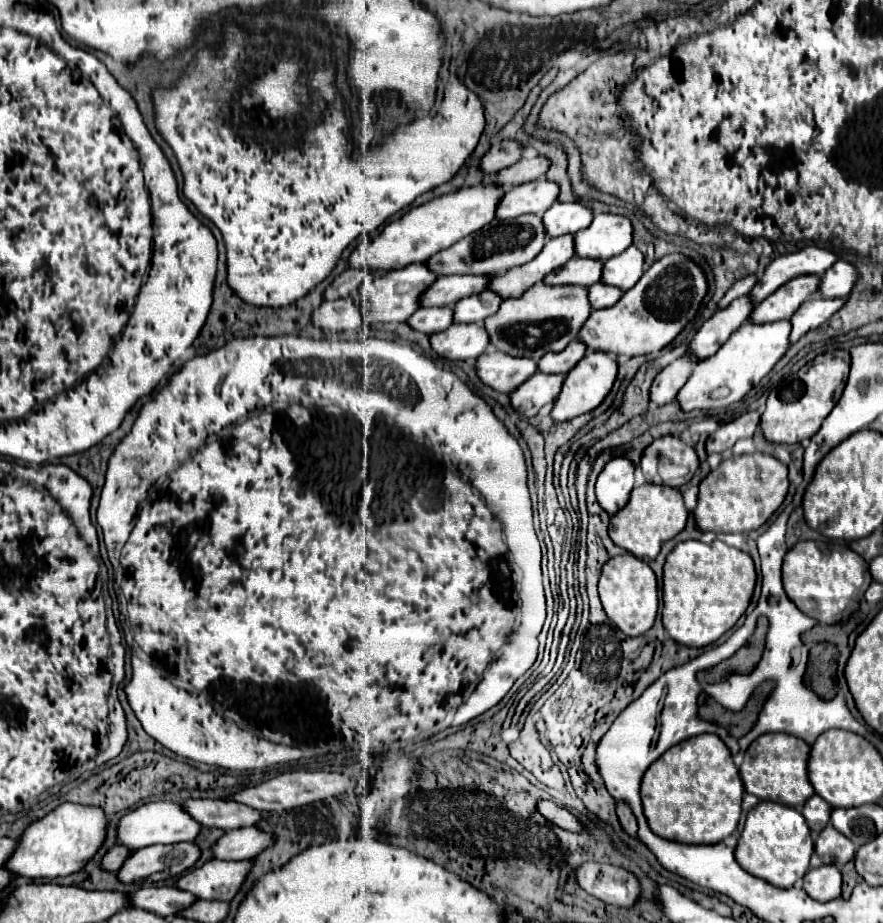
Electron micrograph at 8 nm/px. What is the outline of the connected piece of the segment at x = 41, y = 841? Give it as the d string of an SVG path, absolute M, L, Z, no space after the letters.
M63 802L25 830L15 854L9 858L5 868L27 878L57 878L75 874L103 846L107 838L107 822L107 814L99 806Z

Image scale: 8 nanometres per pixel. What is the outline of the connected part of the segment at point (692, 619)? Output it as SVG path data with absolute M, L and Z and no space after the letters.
M719 540L713 544L679 542L663 566L663 626L667 634L693 648L713 644L745 614L755 582L755 564L747 552Z

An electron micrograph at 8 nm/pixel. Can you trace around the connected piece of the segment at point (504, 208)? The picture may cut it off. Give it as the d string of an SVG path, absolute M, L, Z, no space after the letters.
M547 178L513 186L497 206L497 218L507 220L521 214L541 216L545 210L553 206L557 196L559 196L559 186Z

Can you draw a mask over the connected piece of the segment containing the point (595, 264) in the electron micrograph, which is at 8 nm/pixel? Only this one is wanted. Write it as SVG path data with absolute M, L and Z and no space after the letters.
M573 256L565 266L553 270L545 276L547 284L579 284L579 286L593 286L601 280L603 262L593 258L579 258Z

